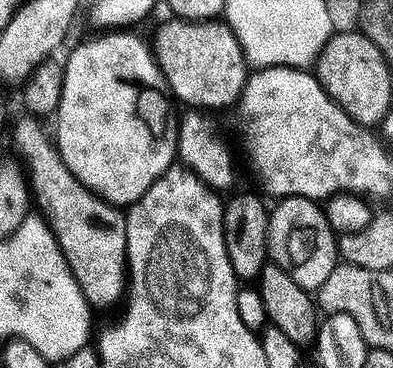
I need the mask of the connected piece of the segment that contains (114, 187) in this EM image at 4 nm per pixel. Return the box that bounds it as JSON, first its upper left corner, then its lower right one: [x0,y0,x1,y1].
[54,32,180,208]

